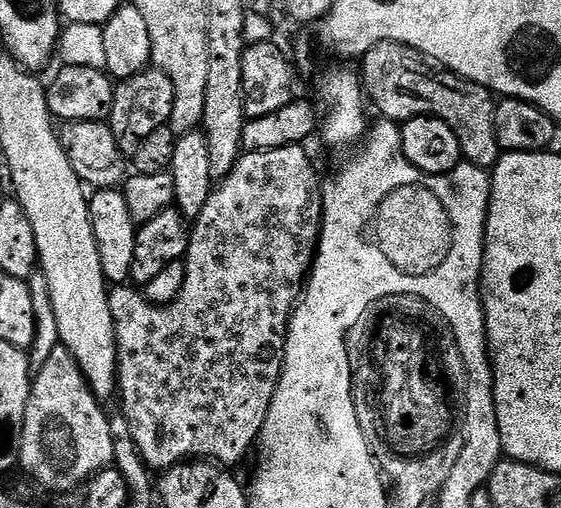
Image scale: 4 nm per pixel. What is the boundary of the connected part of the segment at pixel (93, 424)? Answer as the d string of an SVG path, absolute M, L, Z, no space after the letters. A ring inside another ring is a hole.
M63 347L54 349L50 353L46 365L42 365L32 380L32 392L26 405L26 417L22 429L22 449L20 450L19 466L24 467L28 475L40 487L48 491L75 492L84 486L92 476L96 475L105 467L113 466L114 463L114 441L112 435L112 424L109 412L104 412L101 400L90 389L78 361L68 350Z

